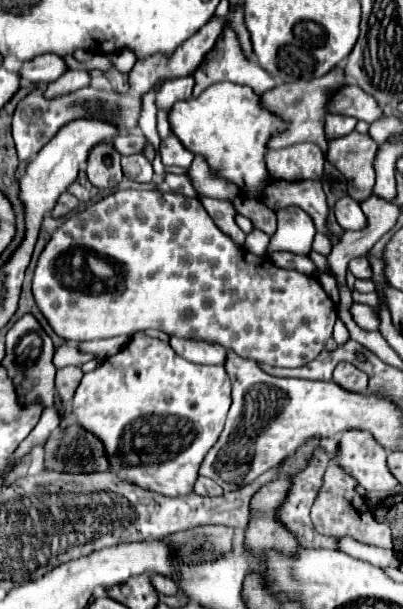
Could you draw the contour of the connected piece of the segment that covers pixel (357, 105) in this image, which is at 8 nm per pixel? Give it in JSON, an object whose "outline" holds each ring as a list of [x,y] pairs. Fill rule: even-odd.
{"outline":[[[345,84],[341,86],[341,90],[337,90],[337,94],[333,94],[333,98],[327,102],[327,112],[329,114],[345,114],[345,116],[353,116],[357,120],[365,120],[365,122],[375,122],[381,116],[381,106],[375,102],[375,98],[371,98],[367,92],[363,92],[359,86],[355,84]]]}

